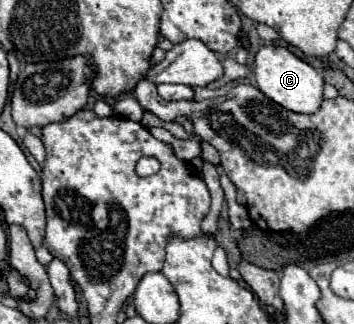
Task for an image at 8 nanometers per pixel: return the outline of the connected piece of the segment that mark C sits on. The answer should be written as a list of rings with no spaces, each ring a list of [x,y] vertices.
[[[274,44],[260,46],[260,50],[254,56],[254,76],[262,94],[274,100],[276,104],[284,106],[286,110],[292,110],[298,114],[314,114],[324,100],[322,98],[324,80],[320,78],[320,74],[310,64],[296,58],[284,46],[274,46]]]

